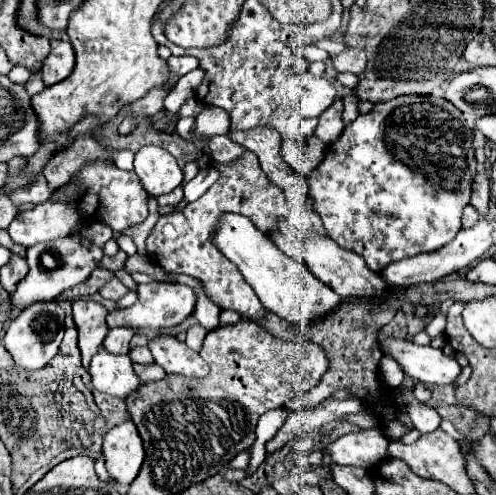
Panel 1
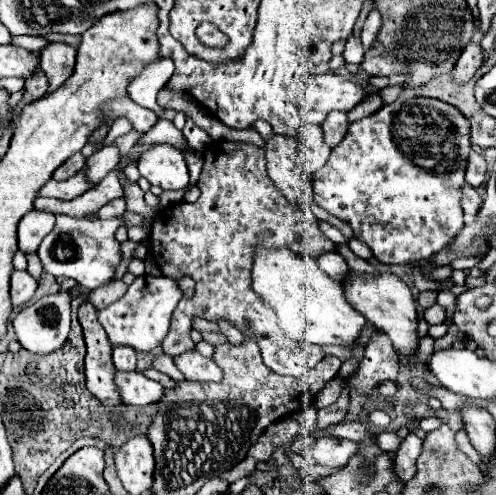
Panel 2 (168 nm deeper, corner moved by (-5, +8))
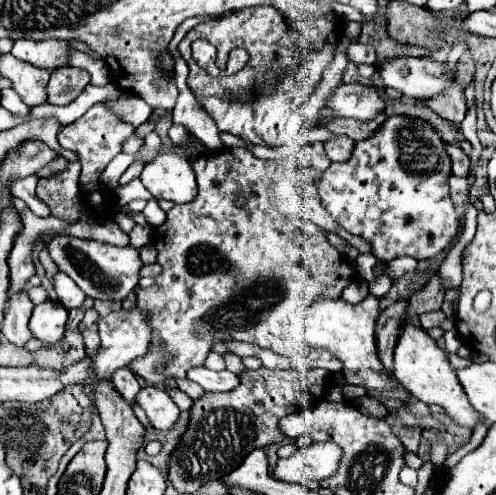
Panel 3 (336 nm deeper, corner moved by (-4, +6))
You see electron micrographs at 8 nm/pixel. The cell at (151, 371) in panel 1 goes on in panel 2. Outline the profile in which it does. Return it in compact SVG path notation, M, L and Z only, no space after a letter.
M154 368L146 370L146 372L144 372L144 376L148 376L150 380L156 380L156 382L160 382L164 388L174 388L174 386L176 386L176 382L172 382L172 380L170 380L166 374L162 374L162 372L154 370Z

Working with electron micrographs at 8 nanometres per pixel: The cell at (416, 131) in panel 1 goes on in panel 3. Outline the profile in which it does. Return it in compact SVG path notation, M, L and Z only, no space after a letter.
M395 114L395 116L389 116L369 138L365 140L359 140L355 142L355 150L351 152L351 158L347 162L333 162L323 174L321 174L321 180L317 182L317 192L321 196L321 204L323 208L333 216L333 220L343 226L347 232L351 234L357 234L357 236L363 236L369 244L371 244L371 252L377 260L381 262L393 262L395 258L399 256L411 256L415 260L429 260L429 258L435 258L437 254L441 254L447 246L451 246L459 234L459 216L457 216L457 210L449 198L449 178L451 178L451 158L447 158L447 144L445 140L439 136L439 132L423 118L413 118L413 116L403 116L403 114Z

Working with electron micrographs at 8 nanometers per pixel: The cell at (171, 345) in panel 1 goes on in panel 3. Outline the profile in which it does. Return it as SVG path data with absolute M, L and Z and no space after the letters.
M205 366L189 370L187 378L197 382L199 386L203 386L203 390L207 390L207 392L229 392L239 384L239 378L233 372L229 372L229 370L213 372Z

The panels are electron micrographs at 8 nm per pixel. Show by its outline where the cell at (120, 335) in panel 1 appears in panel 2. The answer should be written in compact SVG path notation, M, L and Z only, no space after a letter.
M114 348L112 360L116 370L122 370L122 372L136 370L136 352L132 352L132 348Z

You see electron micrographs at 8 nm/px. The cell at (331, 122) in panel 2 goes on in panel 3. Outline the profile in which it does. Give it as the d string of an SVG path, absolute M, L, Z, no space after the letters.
M337 134L337 136L333 136L331 140L325 142L325 152L331 158L331 162L343 162L343 160L347 160L351 156L353 144L355 142L349 136Z

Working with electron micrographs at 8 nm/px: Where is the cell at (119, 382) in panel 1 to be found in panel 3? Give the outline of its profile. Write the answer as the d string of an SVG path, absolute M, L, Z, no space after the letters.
M155 386L141 388L137 404L145 410L149 422L157 430L169 430L179 416L179 408L169 398L169 394L165 390L155 390Z

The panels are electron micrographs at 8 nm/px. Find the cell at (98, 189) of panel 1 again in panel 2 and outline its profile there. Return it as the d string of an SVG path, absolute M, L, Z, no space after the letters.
M30 210L18 224L18 248L24 254L38 250L40 242L54 228L54 214L42 210Z

